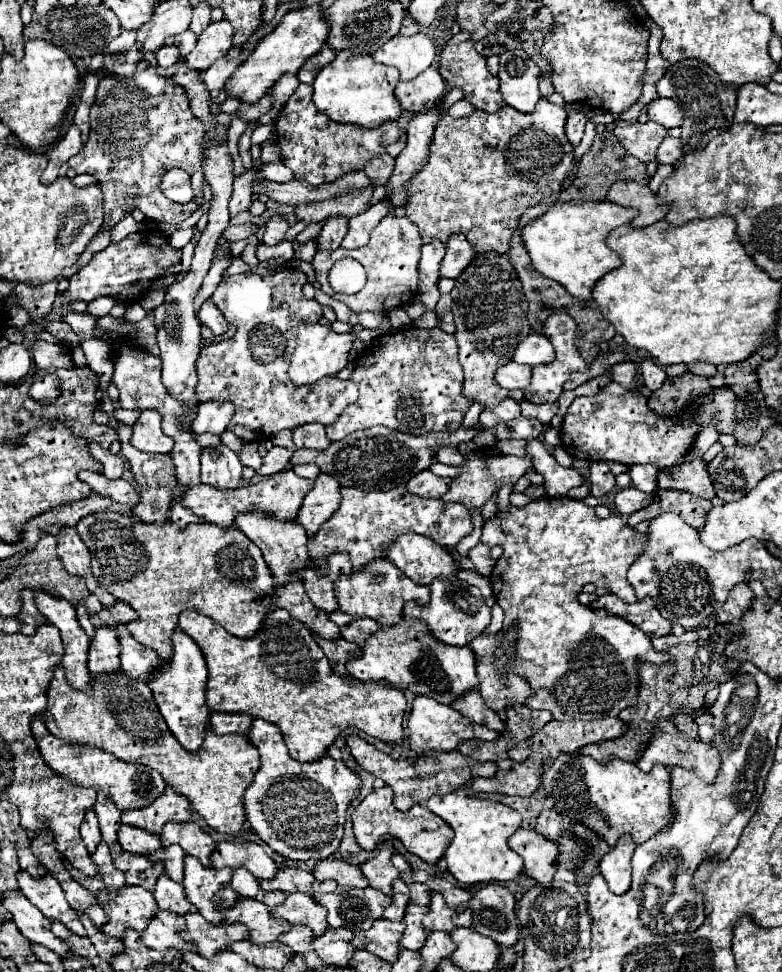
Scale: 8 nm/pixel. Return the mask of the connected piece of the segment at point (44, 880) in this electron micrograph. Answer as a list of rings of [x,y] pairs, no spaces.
[[[18,870],[16,874],[18,886],[22,894],[50,920],[60,920],[68,930],[72,930],[78,936],[86,936],[84,926],[78,920],[76,910],[72,910],[64,898],[64,892],[58,884],[58,880],[52,874],[44,874],[42,878],[30,876],[26,870]]]

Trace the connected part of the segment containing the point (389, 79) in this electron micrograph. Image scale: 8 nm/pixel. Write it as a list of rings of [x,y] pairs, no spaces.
[[[348,50],[336,52],[336,58],[324,66],[314,80],[312,100],[318,110],[326,112],[334,122],[360,124],[374,128],[382,120],[394,120],[400,116],[402,108],[394,98],[394,88],[398,84],[398,70],[372,60],[368,54],[352,54]]]

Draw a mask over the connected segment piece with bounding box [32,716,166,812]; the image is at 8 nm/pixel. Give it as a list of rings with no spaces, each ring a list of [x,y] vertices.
[[[36,716],[32,720],[32,734],[38,742],[40,754],[44,758],[44,762],[58,774],[64,774],[70,782],[82,784],[82,786],[92,786],[92,788],[100,788],[110,800],[114,800],[114,804],[118,806],[118,810],[134,810],[134,808],[144,808],[146,804],[150,804],[164,788],[164,780],[162,776],[144,766],[144,764],[130,764],[130,762],[122,762],[118,758],[114,758],[114,754],[104,752],[96,746],[88,746],[88,744],[74,744],[68,740],[62,740],[58,736],[52,736],[52,732],[44,726],[44,722],[40,720],[40,716]]]

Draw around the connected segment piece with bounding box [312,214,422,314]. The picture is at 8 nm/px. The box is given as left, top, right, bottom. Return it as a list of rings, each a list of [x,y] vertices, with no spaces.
[[[388,214],[386,218],[380,220],[380,224],[372,230],[370,234],[370,242],[362,248],[354,248],[354,250],[318,250],[312,266],[316,270],[316,282],[320,284],[322,292],[326,292],[328,296],[330,292],[330,284],[328,284],[328,272],[334,266],[334,262],[338,262],[340,258],[356,258],[368,274],[366,286],[354,294],[354,296],[346,296],[346,294],[332,294],[334,300],[344,302],[352,312],[360,314],[360,312],[374,312],[374,314],[388,314],[394,308],[400,308],[408,302],[412,302],[418,294],[418,258],[420,258],[420,246],[422,246],[422,238],[418,234],[416,224],[412,224],[406,218],[396,218],[392,214]]]

